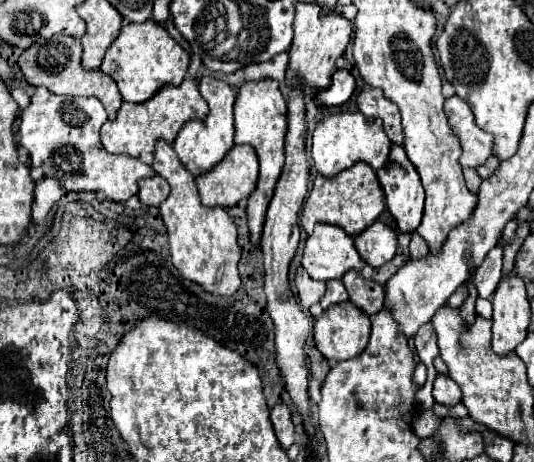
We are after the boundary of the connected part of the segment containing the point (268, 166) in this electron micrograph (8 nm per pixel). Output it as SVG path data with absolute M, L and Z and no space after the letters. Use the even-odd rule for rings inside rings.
M272 78L250 80L238 88L236 104L234 104L234 120L236 120L236 134L234 142L248 142L254 146L258 160L260 160L260 178L254 194L248 198L248 226L250 226L250 240L252 244L260 242L262 224L266 216L266 208L270 198L274 196L276 182L280 178L284 166L284 136L286 136L286 114L288 104L280 92L280 84Z

